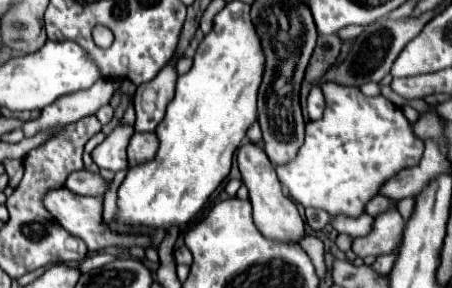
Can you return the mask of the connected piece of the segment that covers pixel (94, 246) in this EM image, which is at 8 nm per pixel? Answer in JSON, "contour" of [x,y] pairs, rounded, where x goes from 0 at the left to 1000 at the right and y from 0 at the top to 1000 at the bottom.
{"contour":[[[131,653],[131,660],[113,660],[100,681],[95,708],[148,806],[157,806],[162,819],[179,826],[192,847],[197,875],[219,875],[219,868],[237,861],[237,854],[285,854],[285,847],[303,847],[312,861],[334,854],[334,826],[330,819],[316,819],[316,813],[268,813],[268,806],[246,799],[241,778],[228,771],[228,688],[223,681],[210,681],[210,688],[170,681],[157,660],[148,660],[148,653]]]}

